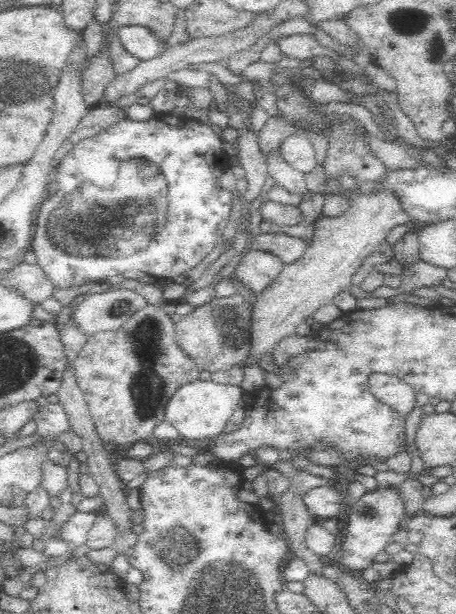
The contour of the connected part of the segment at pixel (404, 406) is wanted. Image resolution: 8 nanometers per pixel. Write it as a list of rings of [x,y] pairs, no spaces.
[[[386,373],[369,376],[368,385],[380,403],[388,404],[397,414],[408,416],[416,406],[416,390],[400,378]]]

